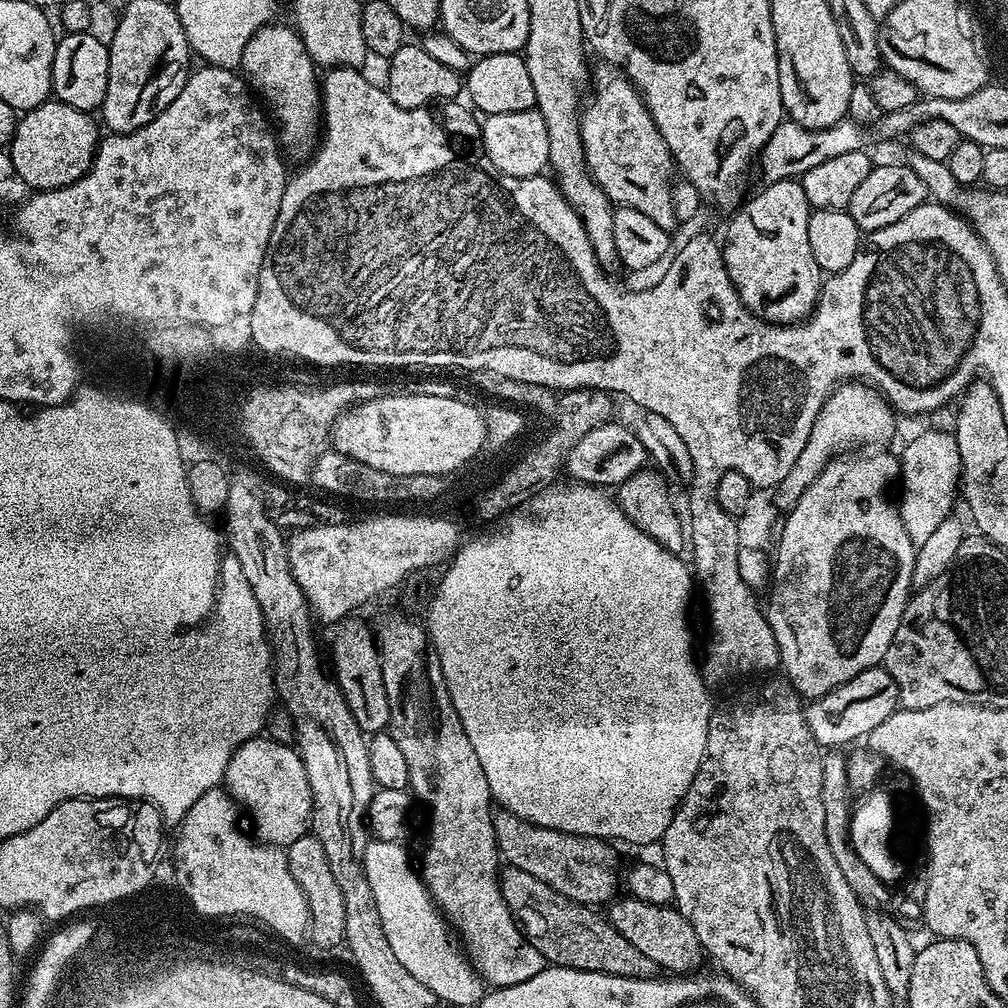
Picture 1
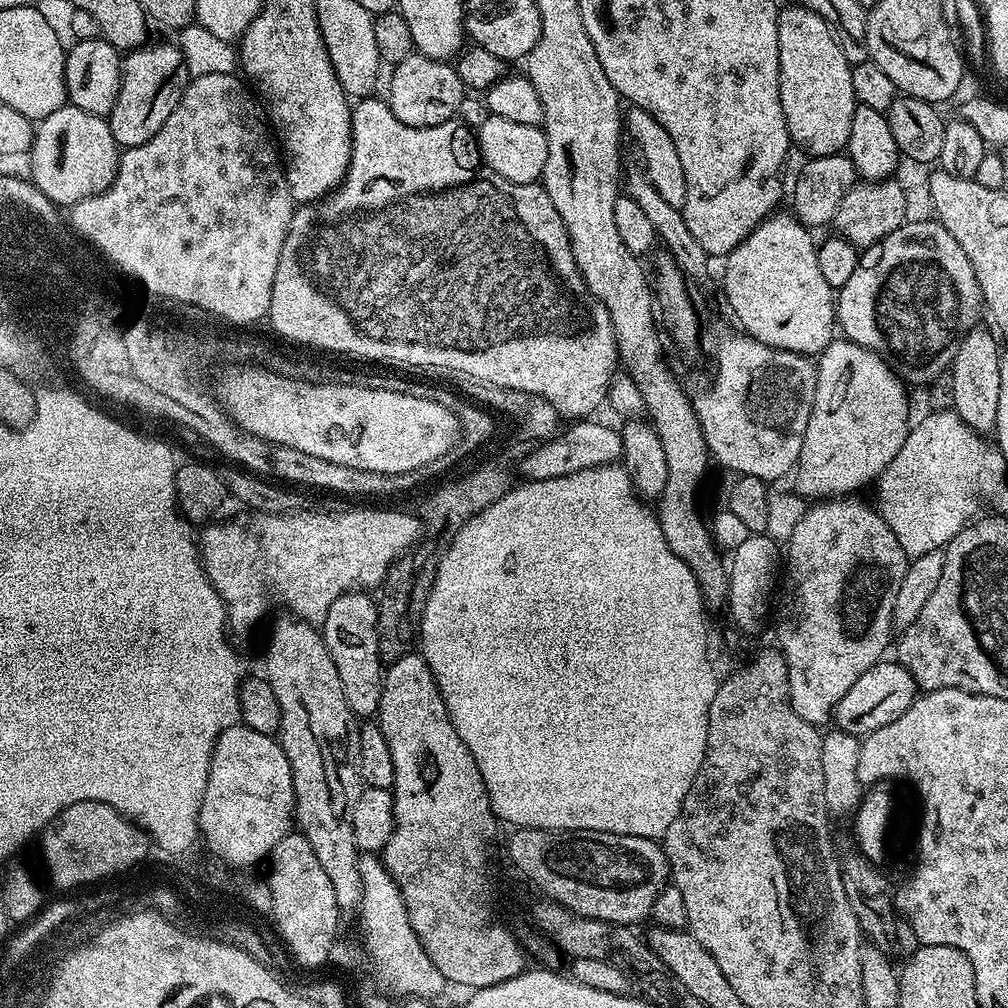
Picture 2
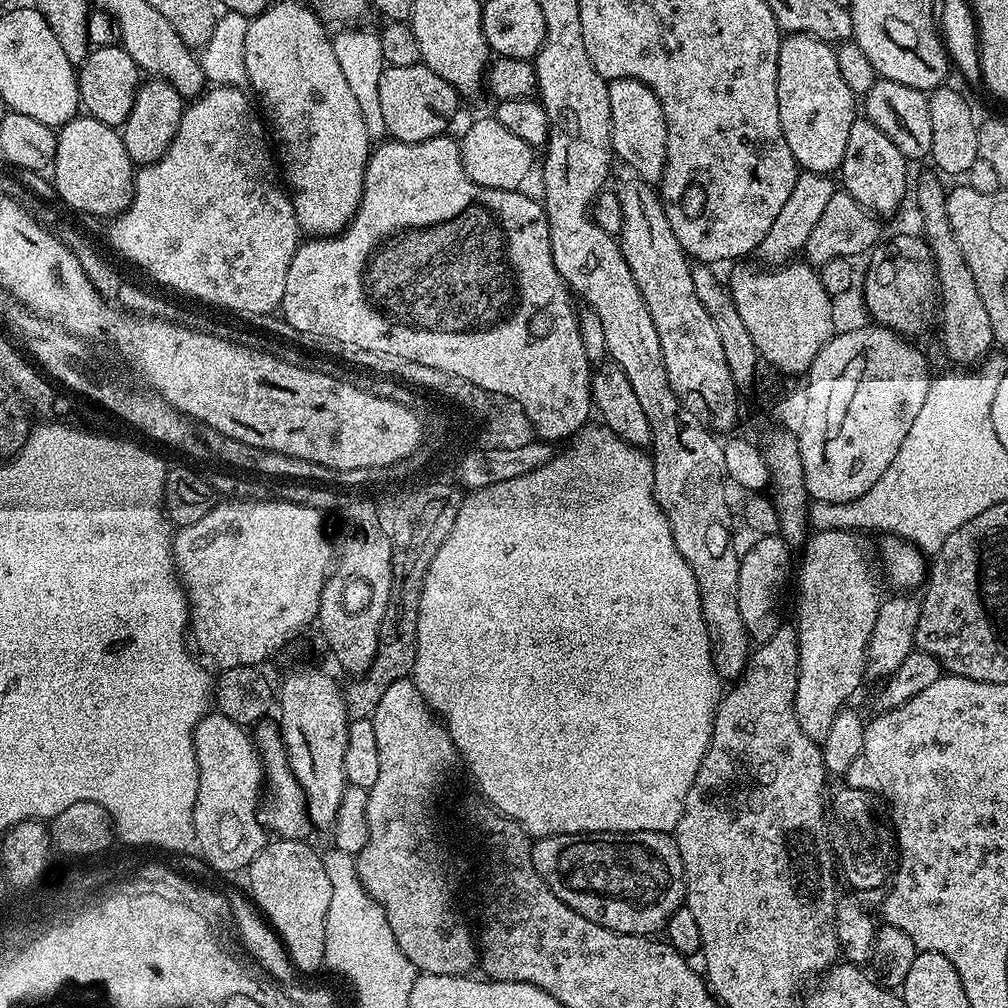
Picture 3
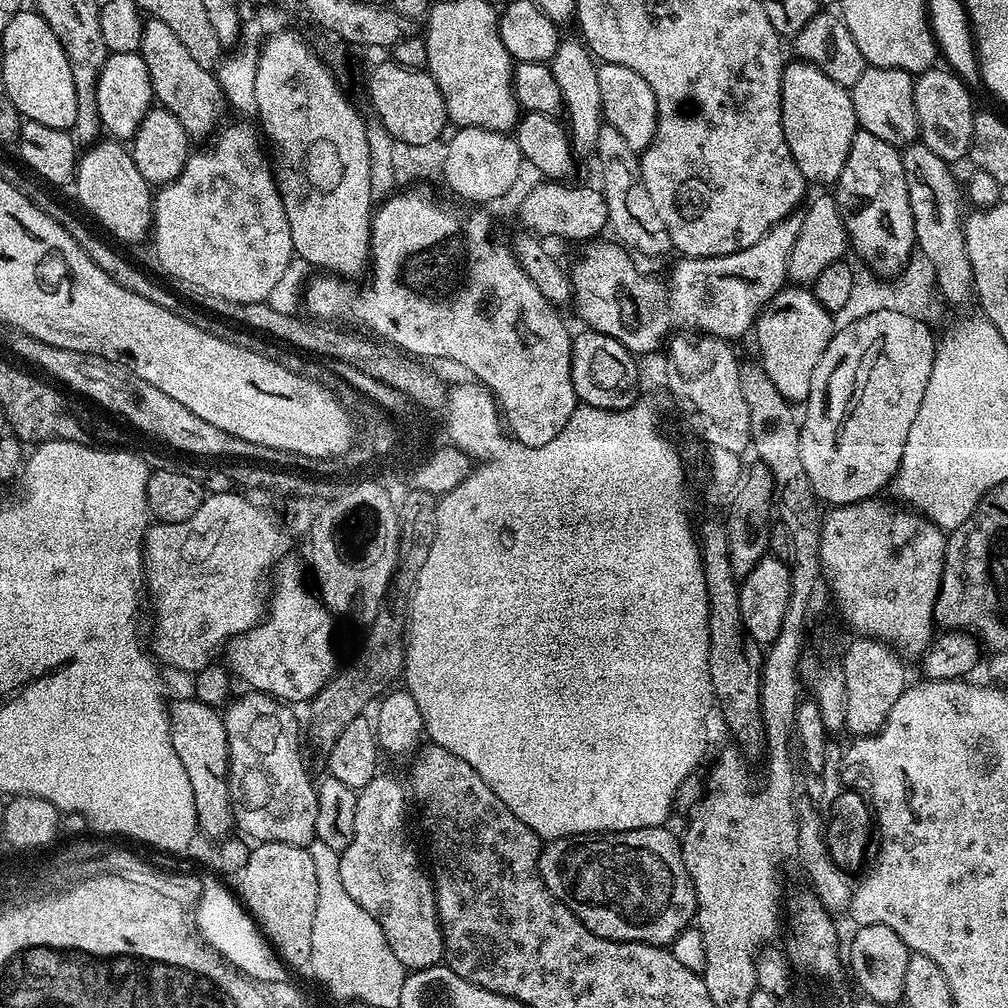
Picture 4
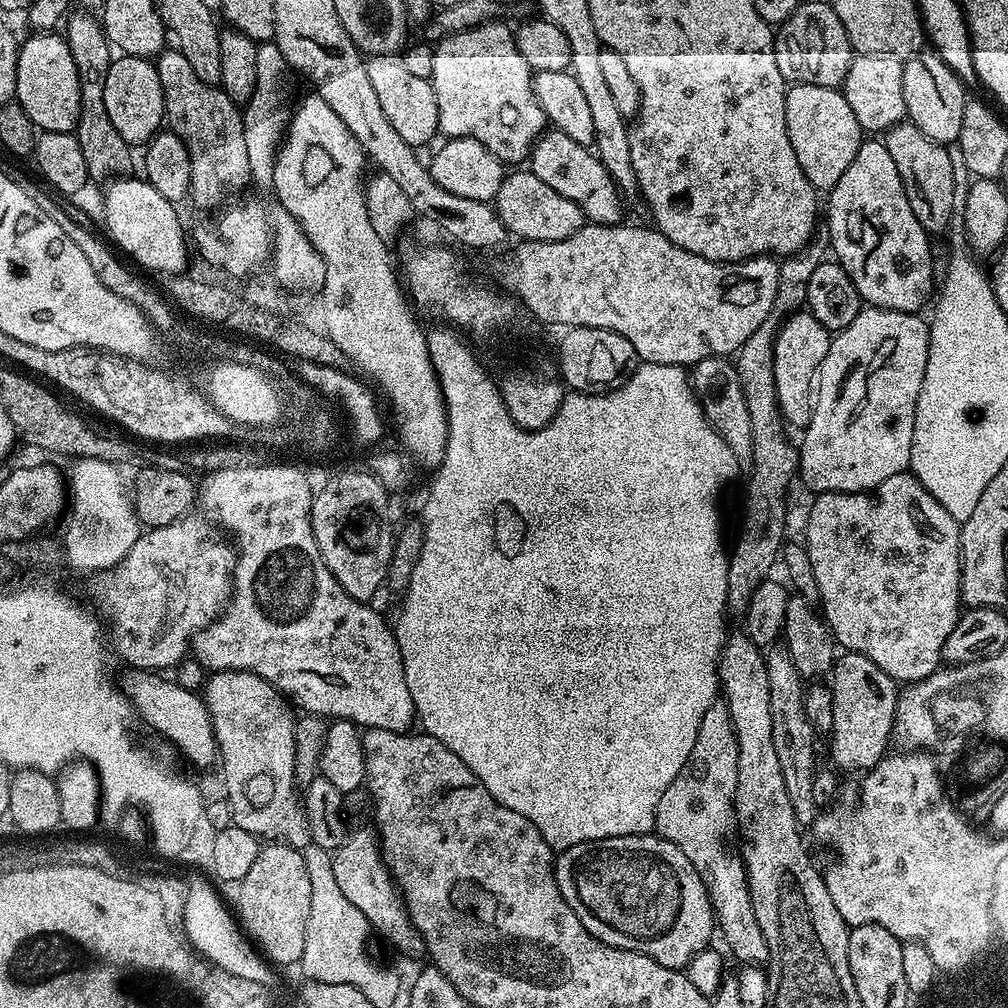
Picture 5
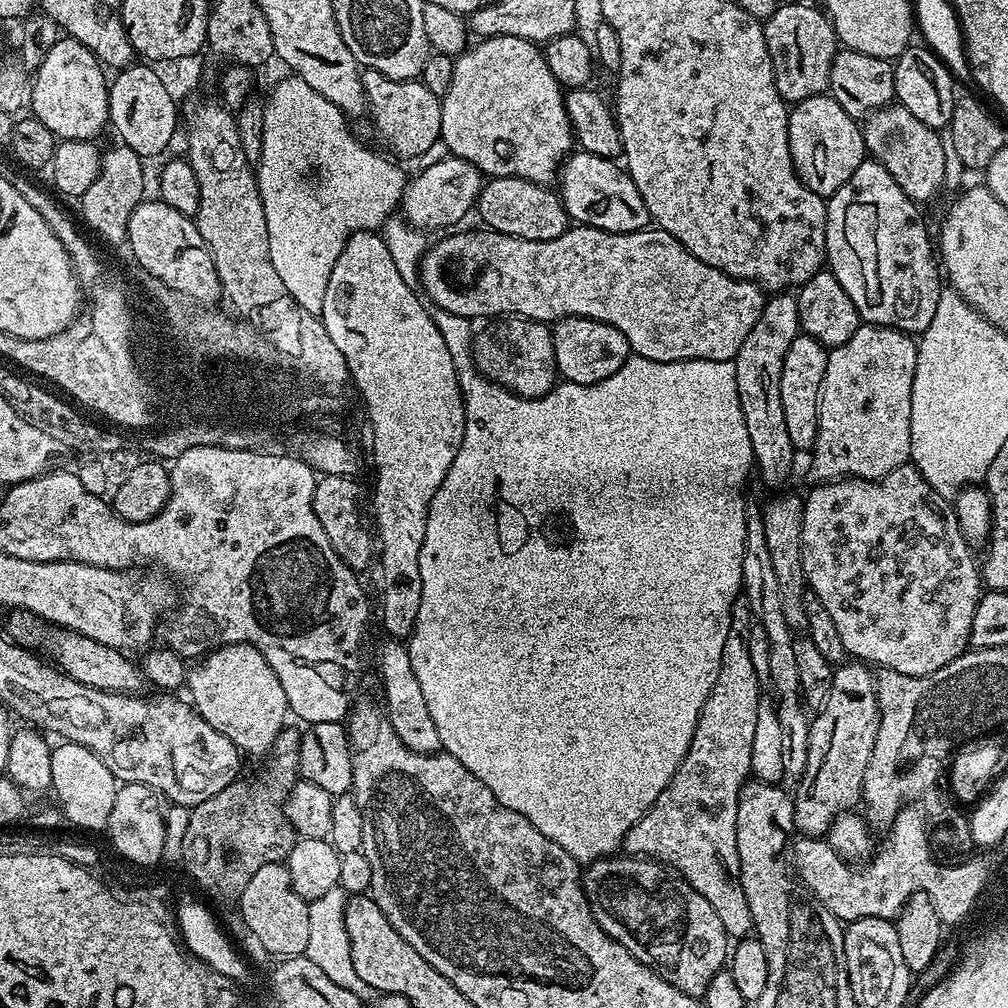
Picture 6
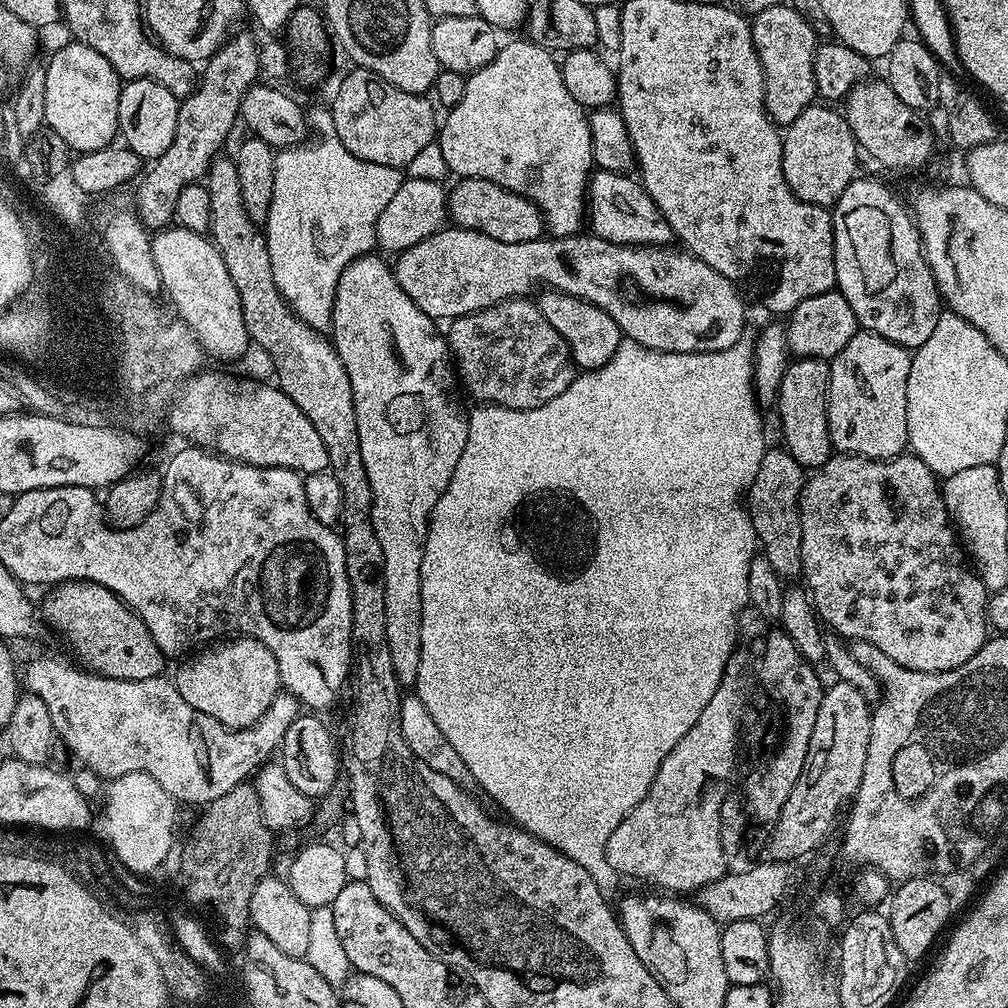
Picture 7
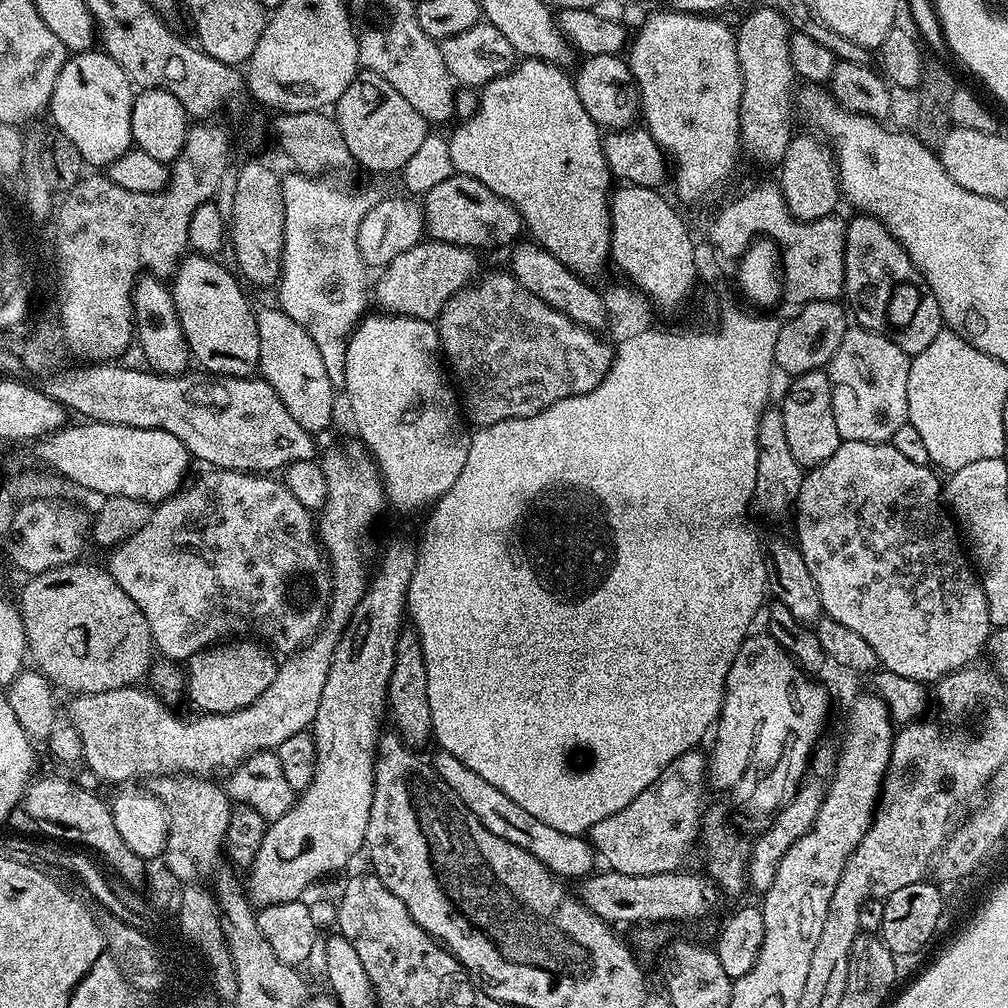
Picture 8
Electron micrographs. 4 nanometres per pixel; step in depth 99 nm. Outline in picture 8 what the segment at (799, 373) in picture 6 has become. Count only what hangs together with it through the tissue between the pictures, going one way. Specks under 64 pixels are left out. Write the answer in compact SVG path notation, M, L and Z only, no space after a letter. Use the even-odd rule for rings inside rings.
M824 370L807 372L795 377L791 383L784 396L784 405L778 408L782 426L786 426L786 442L790 446L790 454L794 454L801 468L816 468L826 462L826 458L830 458L842 443L838 434L838 422L834 422L832 383Z

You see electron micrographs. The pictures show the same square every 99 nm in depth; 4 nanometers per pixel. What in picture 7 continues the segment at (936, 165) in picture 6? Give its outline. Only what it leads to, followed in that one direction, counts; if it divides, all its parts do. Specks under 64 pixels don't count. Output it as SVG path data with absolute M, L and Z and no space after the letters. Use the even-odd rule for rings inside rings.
M869 78L858 82L842 101L842 115L850 126L857 145L864 148L884 168L908 172L920 168L932 156L932 132L915 108L906 106L888 85L887 79Z

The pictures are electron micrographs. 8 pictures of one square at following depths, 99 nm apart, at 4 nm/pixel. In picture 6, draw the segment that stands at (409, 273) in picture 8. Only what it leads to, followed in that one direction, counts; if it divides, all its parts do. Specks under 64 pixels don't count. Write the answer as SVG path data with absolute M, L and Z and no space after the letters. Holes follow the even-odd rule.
M572 226L558 238L549 240L527 240L483 231L441 235L444 237L425 251L420 263L420 288L435 307L469 318L500 318L507 314L512 318L555 322L563 316L581 316L606 322L624 335L635 355L654 362L735 361L742 342L746 342L746 334L754 330L754 322L758 322L758 314L764 309L766 292L760 285L706 266L706 262L694 258L671 234L655 226L641 232L607 232Z

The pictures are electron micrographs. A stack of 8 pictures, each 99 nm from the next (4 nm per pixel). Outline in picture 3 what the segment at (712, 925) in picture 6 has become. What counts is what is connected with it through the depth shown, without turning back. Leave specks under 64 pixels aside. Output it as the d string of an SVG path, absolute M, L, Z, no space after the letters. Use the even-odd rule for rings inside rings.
M579 832L541 836L532 845L532 864L570 910L623 936L646 936L665 927L685 903L684 867L675 839L667 832Z

